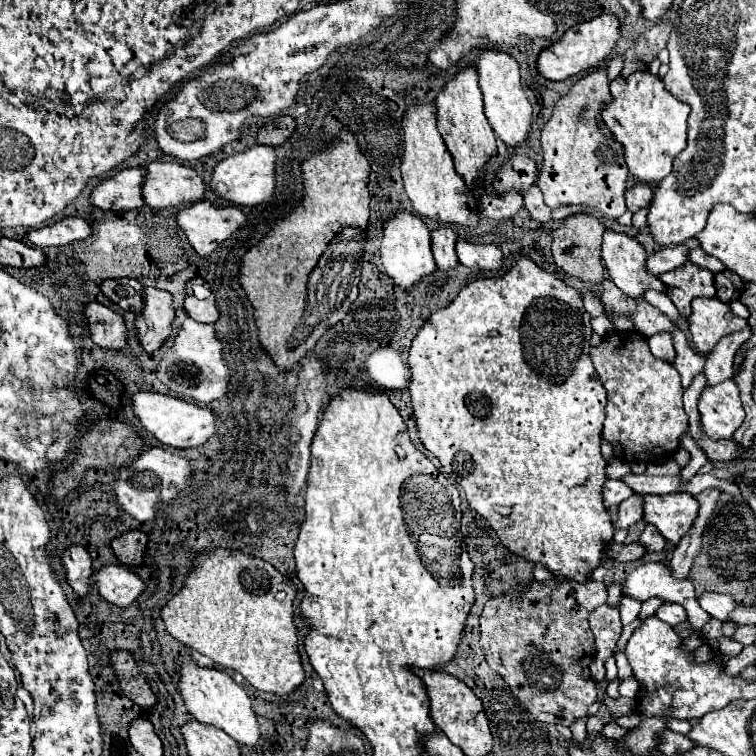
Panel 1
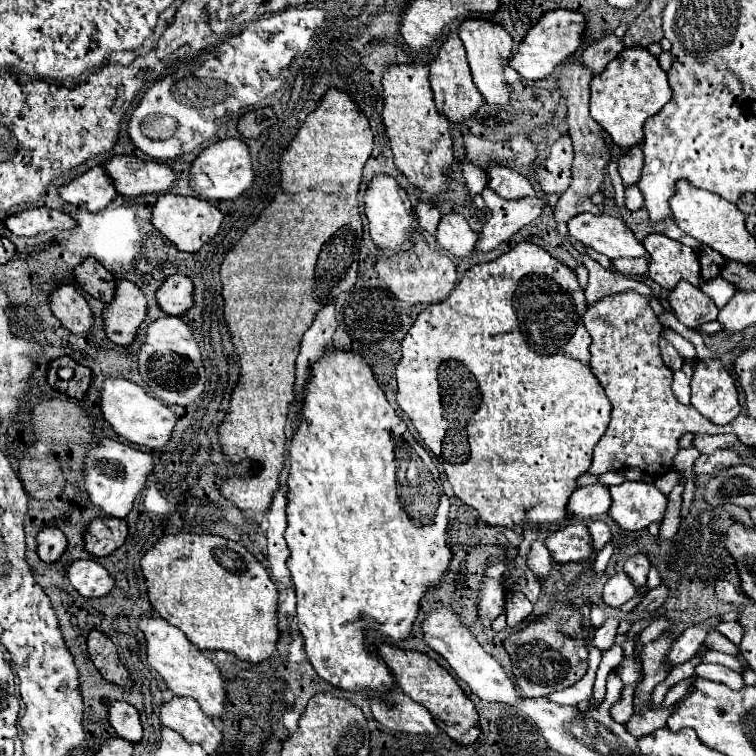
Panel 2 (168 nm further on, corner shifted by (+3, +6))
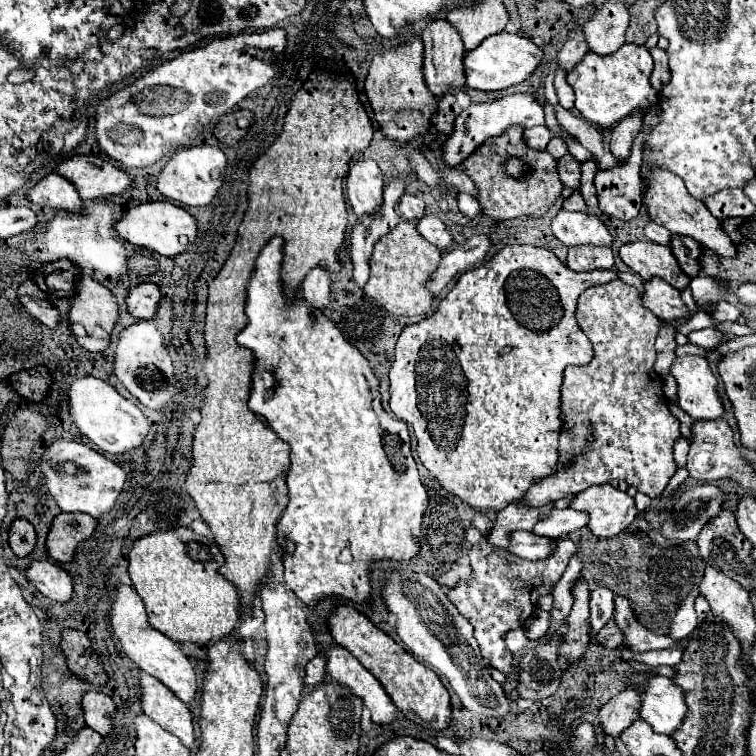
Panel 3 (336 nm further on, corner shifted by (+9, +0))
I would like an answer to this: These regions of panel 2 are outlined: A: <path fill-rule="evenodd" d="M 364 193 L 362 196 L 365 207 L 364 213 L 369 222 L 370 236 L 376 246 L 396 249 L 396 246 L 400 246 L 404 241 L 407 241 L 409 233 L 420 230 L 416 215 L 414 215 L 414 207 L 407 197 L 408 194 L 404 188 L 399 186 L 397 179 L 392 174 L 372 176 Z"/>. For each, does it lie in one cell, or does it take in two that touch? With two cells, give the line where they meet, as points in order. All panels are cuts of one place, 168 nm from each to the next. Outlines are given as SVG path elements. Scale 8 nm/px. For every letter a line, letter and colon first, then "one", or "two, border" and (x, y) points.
A: one

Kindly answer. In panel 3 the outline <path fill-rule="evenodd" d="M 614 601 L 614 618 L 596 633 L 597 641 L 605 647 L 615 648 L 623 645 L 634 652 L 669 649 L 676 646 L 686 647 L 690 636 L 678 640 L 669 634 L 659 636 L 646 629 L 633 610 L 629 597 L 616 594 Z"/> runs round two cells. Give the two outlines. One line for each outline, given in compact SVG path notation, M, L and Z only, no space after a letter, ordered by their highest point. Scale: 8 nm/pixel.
M616 594L615 596L615 611L614 611L614 618L615 622L617 622L617 626L619 630L622 631L624 634L623 646L626 648L630 648L634 652L644 652L644 651L651 651L651 650L660 650L660 649L669 649L672 647L680 646L680 648L686 647L686 642L689 640L690 636L687 636L686 639L678 640L674 639L668 635L655 635L653 631L650 629L646 629L644 624L639 621L635 610L633 610L633 605L630 603L629 597Z
M612 618L596 633L596 638L605 647L615 648L623 644L624 634L619 630L615 618Z

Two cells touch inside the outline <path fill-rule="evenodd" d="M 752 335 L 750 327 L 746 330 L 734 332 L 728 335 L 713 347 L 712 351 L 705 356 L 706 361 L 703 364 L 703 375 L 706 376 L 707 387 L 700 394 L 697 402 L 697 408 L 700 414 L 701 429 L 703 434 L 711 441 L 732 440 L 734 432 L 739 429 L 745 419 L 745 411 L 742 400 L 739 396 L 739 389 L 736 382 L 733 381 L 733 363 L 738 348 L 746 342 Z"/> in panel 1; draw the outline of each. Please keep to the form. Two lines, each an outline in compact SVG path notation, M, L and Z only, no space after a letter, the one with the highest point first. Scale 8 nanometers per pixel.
M750 327L746 330L734 332L728 335L713 347L712 351L705 356L703 375L706 376L707 387L726 382L733 378L733 363L738 348L752 335Z
M733 378L706 387L697 402L703 434L711 441L732 440L745 419L739 389Z

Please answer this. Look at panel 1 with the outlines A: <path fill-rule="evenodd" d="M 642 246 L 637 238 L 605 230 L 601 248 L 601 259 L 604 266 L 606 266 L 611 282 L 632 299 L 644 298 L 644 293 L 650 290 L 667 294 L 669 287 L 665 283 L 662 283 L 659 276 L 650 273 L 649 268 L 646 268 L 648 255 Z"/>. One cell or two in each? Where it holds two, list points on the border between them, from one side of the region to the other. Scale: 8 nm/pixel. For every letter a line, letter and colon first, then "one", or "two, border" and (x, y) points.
A: one

